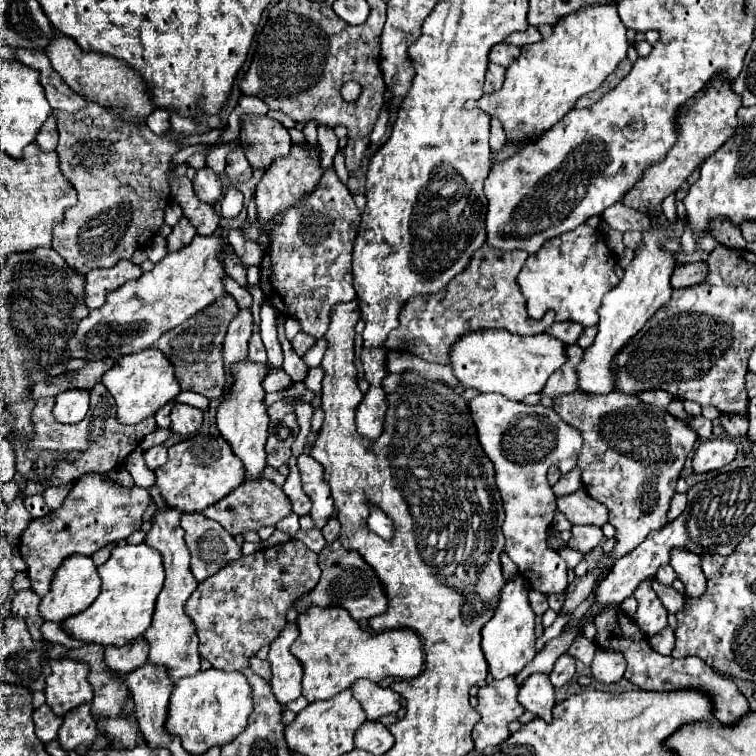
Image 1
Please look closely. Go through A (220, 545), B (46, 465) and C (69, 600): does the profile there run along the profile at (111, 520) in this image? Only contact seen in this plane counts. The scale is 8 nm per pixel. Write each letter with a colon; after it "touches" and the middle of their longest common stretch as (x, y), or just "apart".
A: apart
B: touches (86, 473)
C: touches (59, 566)

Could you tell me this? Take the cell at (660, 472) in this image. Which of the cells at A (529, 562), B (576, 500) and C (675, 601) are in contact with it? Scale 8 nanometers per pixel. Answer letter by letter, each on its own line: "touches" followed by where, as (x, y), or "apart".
A: touches (573, 427)
B: touches (597, 501)
C: apart

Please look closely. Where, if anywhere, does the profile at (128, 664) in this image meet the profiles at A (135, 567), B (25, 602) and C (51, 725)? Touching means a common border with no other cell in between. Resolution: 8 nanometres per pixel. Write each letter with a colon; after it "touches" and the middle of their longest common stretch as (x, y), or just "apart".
A: touches (123, 645)
B: apart
C: apart

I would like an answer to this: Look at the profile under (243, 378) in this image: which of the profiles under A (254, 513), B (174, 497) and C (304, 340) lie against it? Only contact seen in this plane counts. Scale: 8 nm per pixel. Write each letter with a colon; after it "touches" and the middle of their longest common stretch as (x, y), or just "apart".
A: touches (253, 481)
B: touches (234, 455)
C: apart

